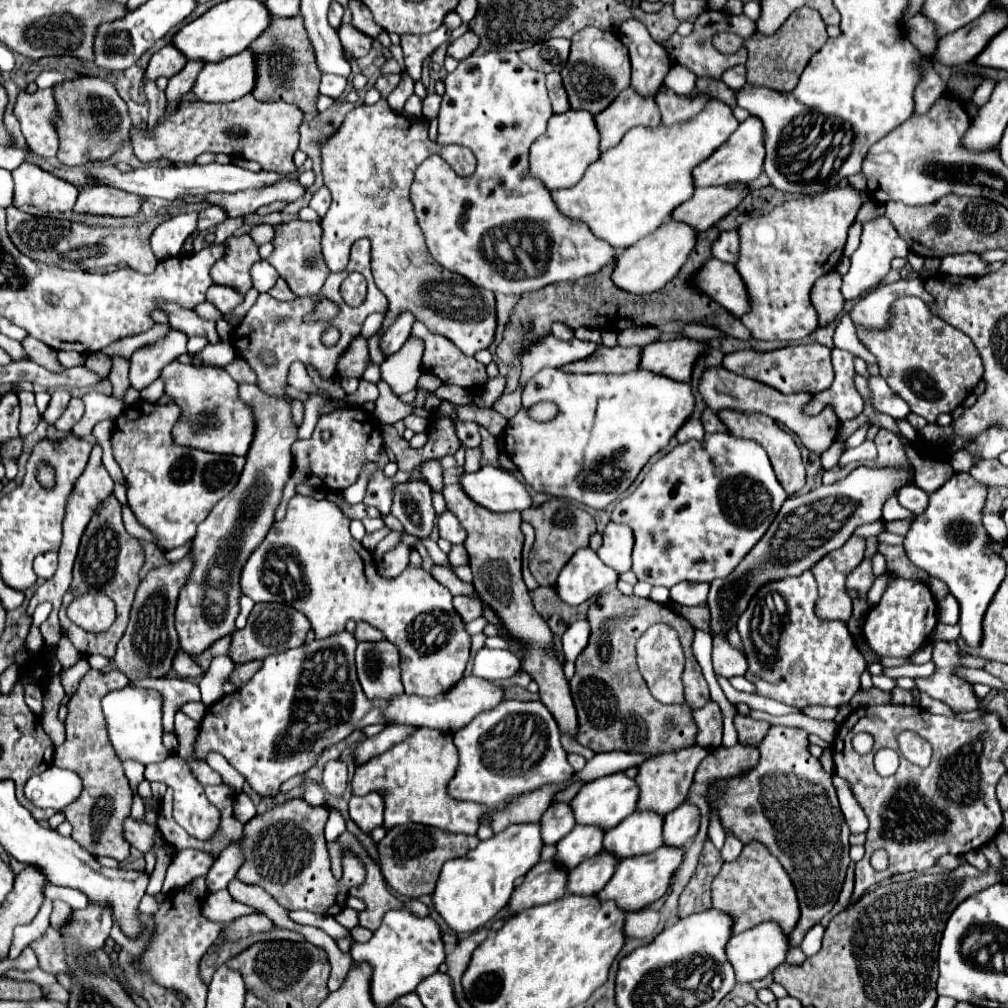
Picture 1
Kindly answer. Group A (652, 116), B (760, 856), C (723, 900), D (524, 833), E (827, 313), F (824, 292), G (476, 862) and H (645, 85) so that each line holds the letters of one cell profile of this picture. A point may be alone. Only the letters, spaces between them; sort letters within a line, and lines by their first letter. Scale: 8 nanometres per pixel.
A
B C
D G
E F
H

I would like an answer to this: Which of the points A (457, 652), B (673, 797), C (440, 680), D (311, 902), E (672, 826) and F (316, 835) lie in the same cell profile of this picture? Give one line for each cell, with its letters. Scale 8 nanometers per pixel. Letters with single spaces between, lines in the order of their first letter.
A C
B
D F
E

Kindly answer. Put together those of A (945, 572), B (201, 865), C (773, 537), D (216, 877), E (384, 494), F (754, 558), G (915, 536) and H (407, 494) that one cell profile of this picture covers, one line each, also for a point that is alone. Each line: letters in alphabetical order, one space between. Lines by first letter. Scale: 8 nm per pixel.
A G
B
C F
D
E
H

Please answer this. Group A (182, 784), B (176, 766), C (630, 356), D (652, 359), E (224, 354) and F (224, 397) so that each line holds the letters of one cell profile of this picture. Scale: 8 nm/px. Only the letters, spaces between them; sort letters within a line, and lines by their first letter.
A B
C
D
E
F

